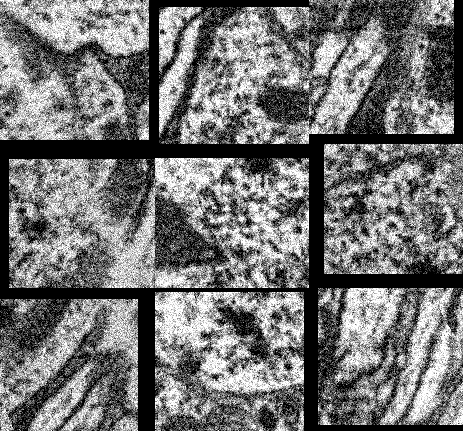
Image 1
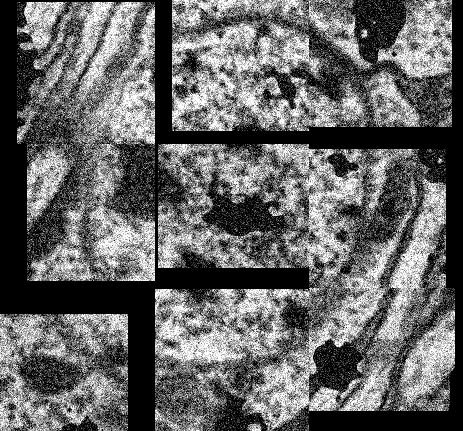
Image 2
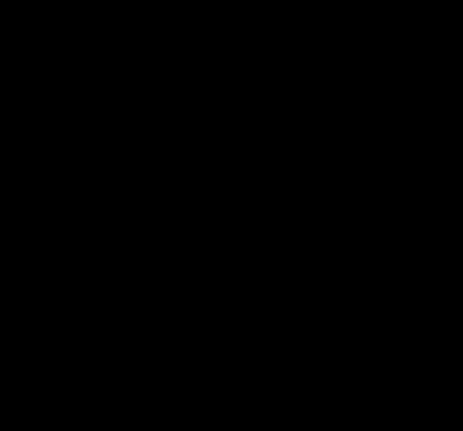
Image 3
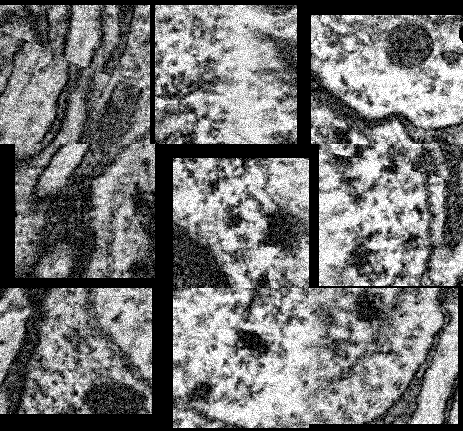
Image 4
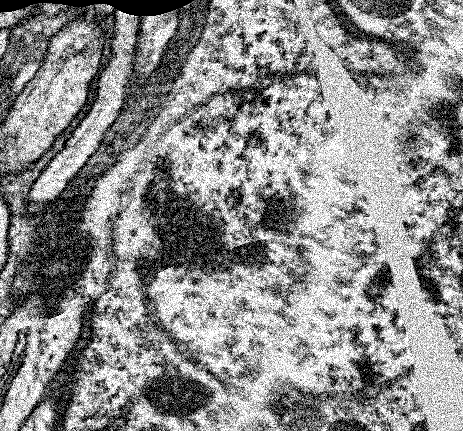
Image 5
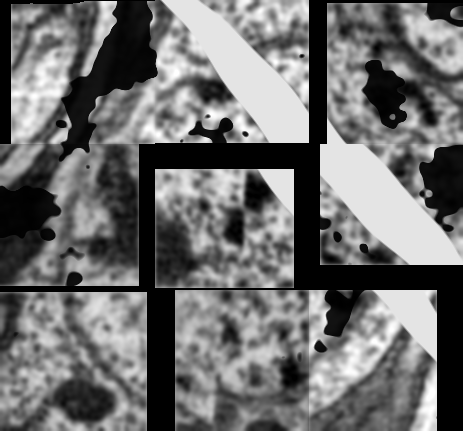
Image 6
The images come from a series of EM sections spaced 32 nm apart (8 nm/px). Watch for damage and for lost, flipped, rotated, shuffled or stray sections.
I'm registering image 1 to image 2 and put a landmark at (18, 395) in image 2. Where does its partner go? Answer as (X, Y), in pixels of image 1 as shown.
(255, 126)

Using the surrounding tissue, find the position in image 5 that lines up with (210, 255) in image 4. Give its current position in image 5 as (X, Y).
(214, 233)

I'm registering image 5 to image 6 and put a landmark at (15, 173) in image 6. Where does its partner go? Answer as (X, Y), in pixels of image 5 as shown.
(45, 198)

